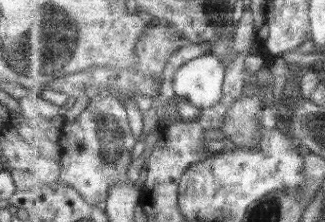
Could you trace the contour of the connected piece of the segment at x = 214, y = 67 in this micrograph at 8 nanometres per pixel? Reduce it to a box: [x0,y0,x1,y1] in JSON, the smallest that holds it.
[174,53,228,109]

